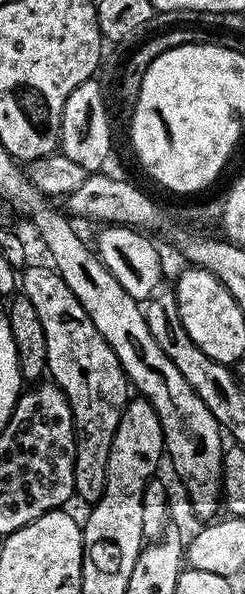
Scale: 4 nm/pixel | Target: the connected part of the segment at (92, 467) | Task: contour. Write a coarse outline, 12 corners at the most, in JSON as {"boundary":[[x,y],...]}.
{"boundary":[[50,264],[21,293],[75,424],[75,497],[105,491],[129,382]]}

